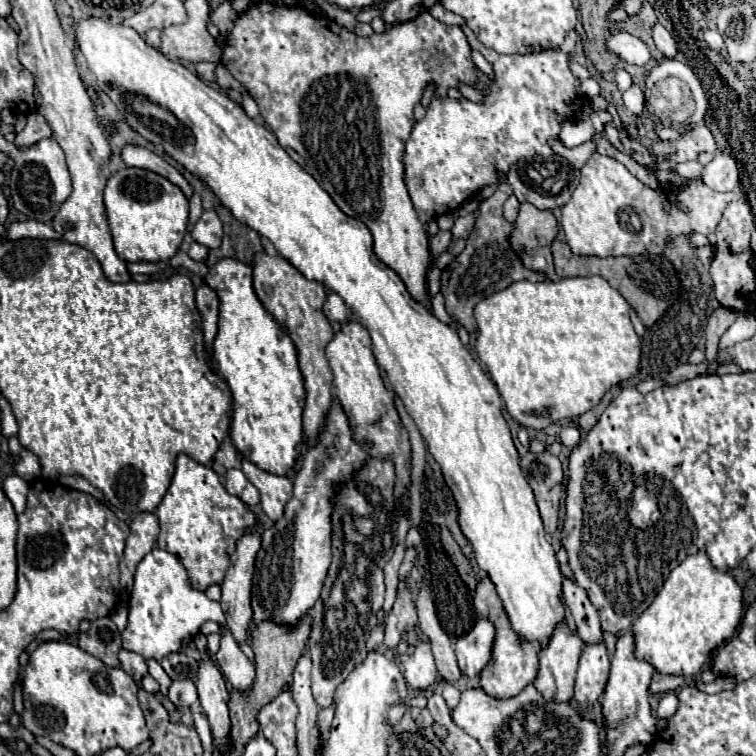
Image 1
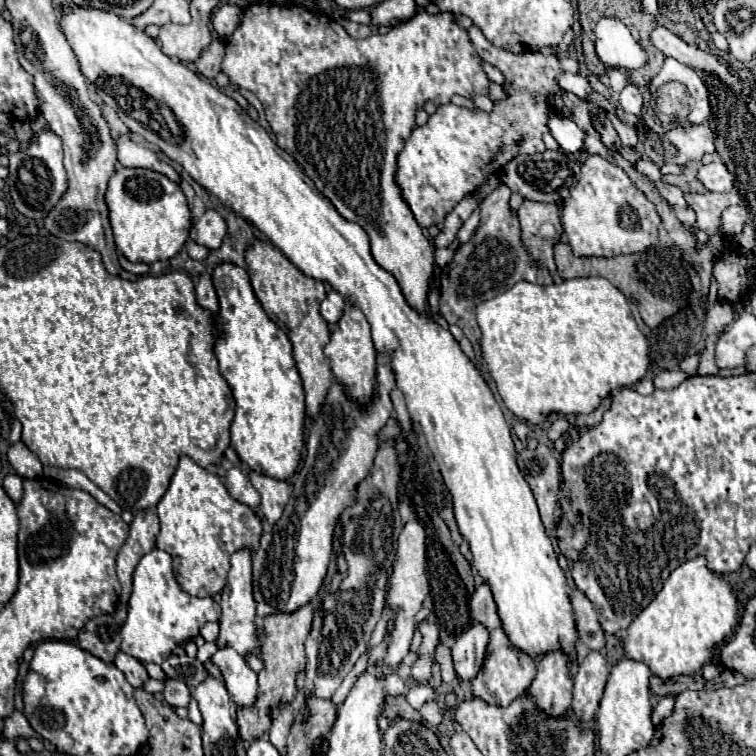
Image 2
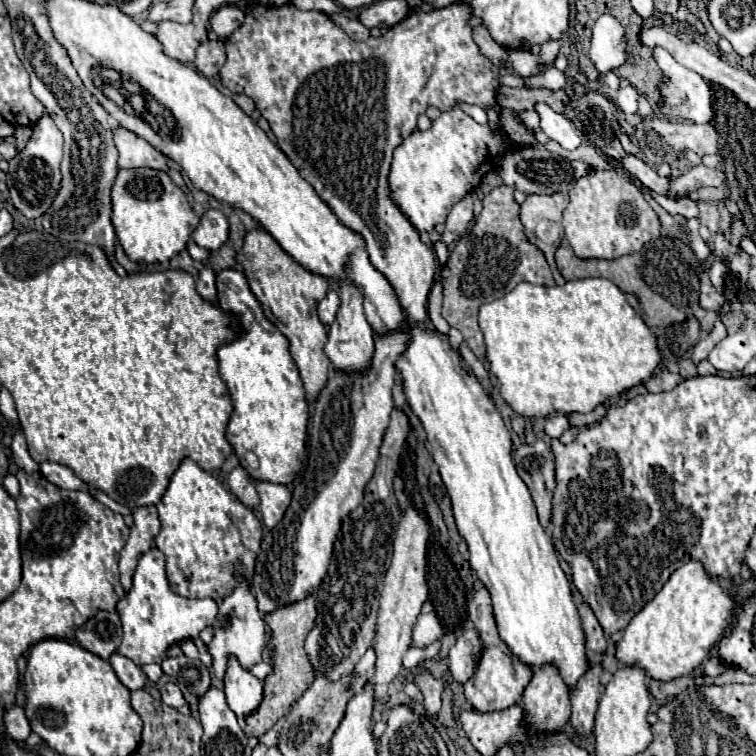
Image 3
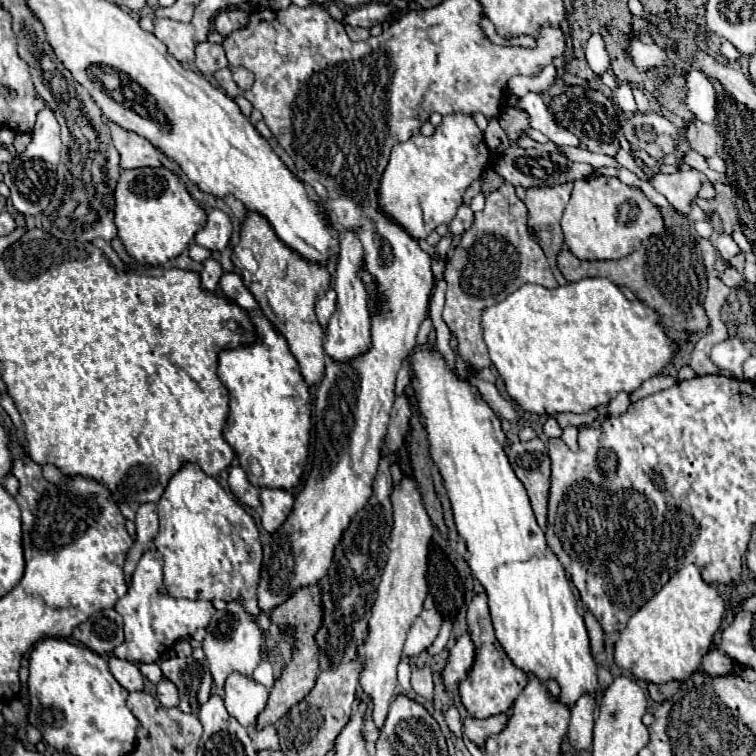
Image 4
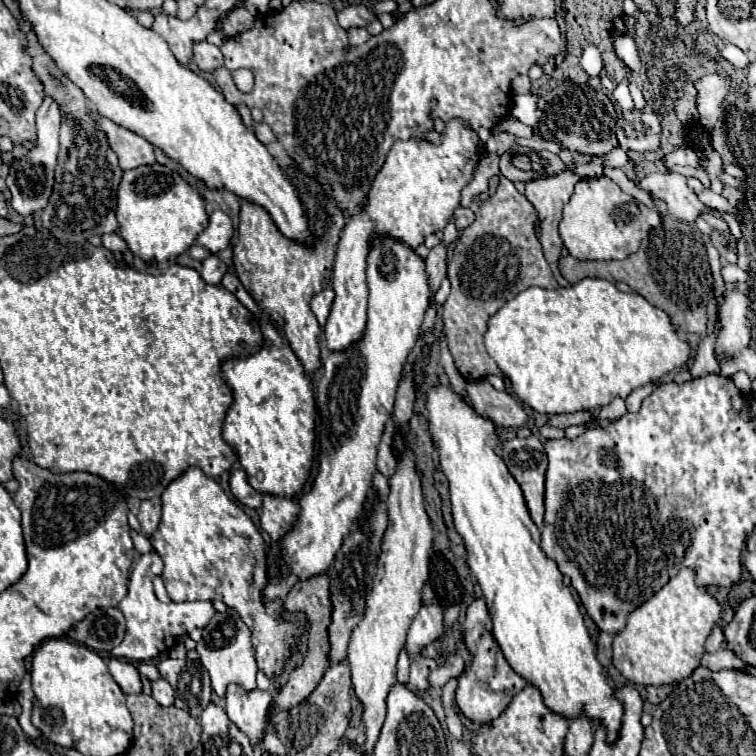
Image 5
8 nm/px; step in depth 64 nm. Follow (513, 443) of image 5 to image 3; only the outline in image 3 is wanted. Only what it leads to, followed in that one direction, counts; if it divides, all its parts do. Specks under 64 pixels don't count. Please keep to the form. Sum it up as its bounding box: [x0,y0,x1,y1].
[514,440,556,528]

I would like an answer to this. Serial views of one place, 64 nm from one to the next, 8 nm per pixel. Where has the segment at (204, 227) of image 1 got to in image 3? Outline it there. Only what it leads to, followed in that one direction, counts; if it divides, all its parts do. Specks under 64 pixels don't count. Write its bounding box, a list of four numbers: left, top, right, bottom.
[192,210,228,250]

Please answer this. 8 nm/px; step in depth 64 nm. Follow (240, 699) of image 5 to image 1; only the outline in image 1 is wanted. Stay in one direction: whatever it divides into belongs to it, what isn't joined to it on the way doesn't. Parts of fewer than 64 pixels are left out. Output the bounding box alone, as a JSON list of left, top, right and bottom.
[216,624,254,688]

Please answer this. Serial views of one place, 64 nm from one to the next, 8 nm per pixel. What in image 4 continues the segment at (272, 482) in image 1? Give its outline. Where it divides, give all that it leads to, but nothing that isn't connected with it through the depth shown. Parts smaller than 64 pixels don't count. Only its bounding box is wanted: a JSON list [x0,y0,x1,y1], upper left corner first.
[260,488,294,532]

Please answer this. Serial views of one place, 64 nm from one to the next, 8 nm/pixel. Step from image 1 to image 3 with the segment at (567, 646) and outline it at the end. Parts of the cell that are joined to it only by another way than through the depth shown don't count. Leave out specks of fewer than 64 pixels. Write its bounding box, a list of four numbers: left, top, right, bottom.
[522,664,570,732]

